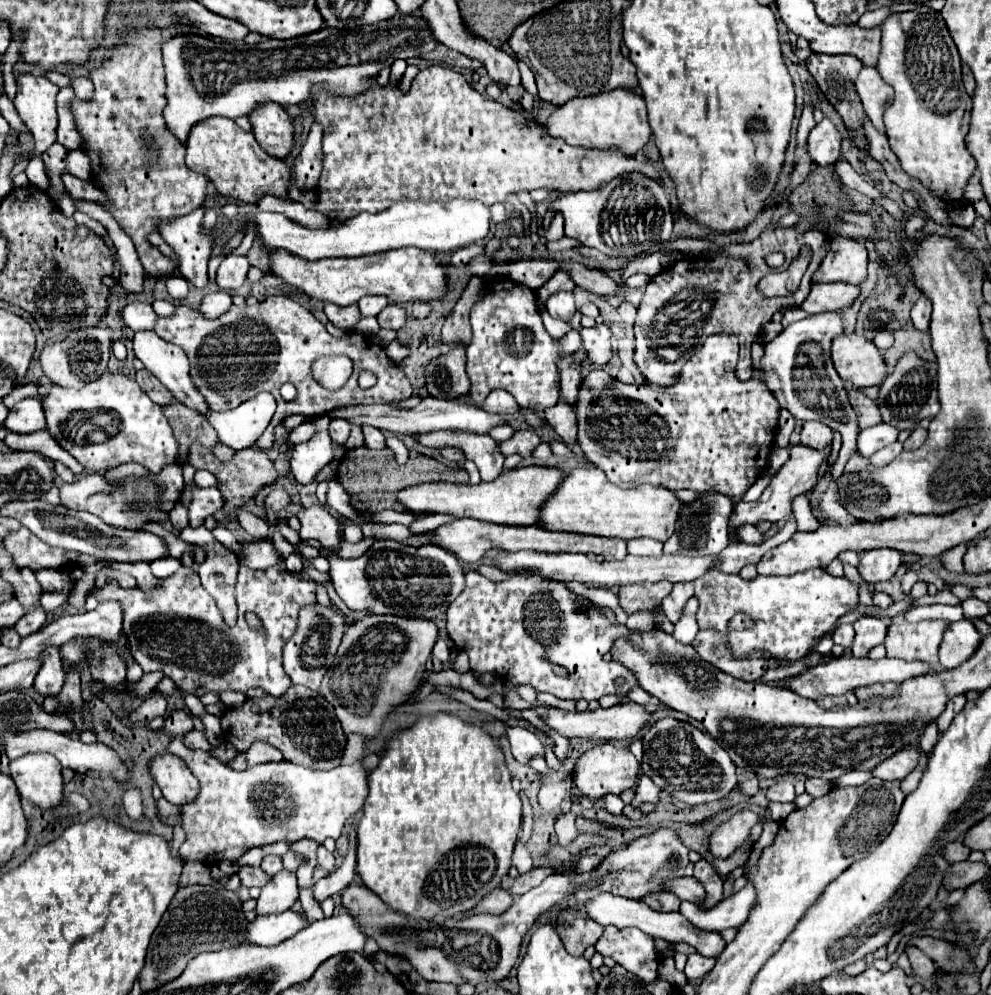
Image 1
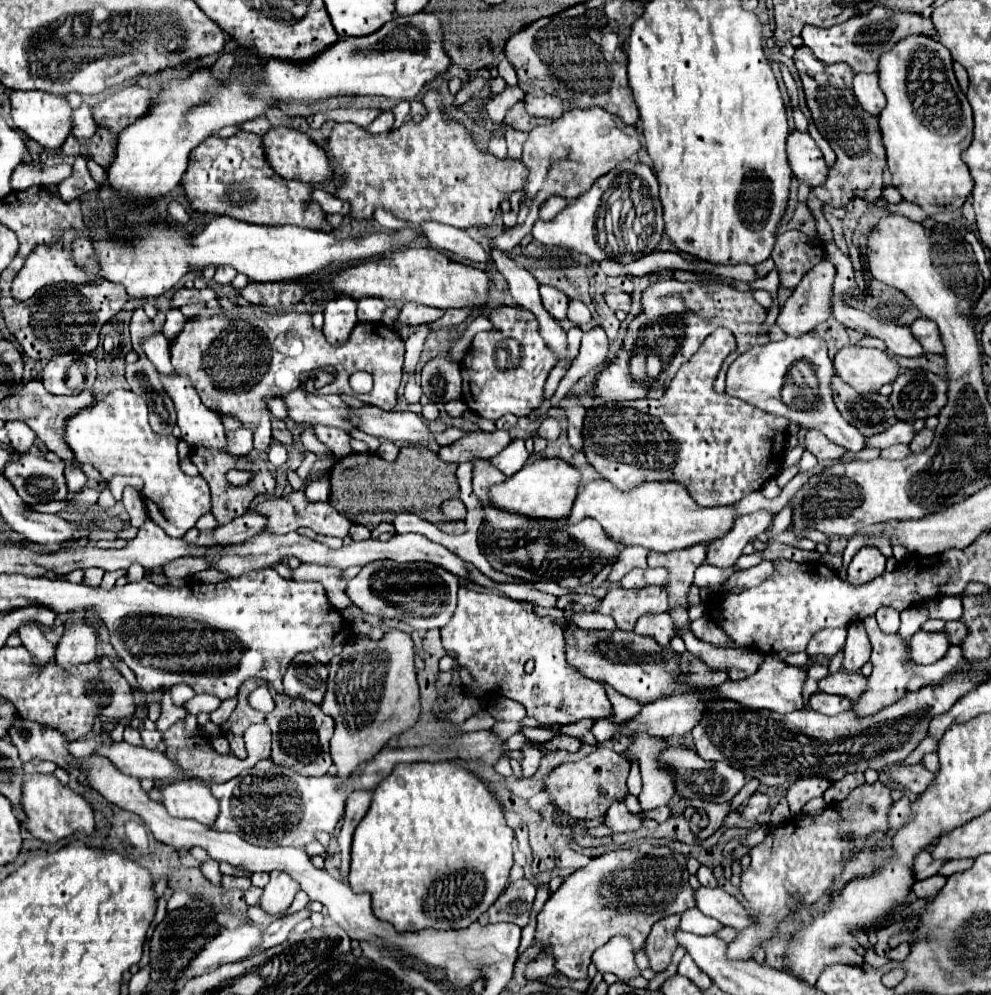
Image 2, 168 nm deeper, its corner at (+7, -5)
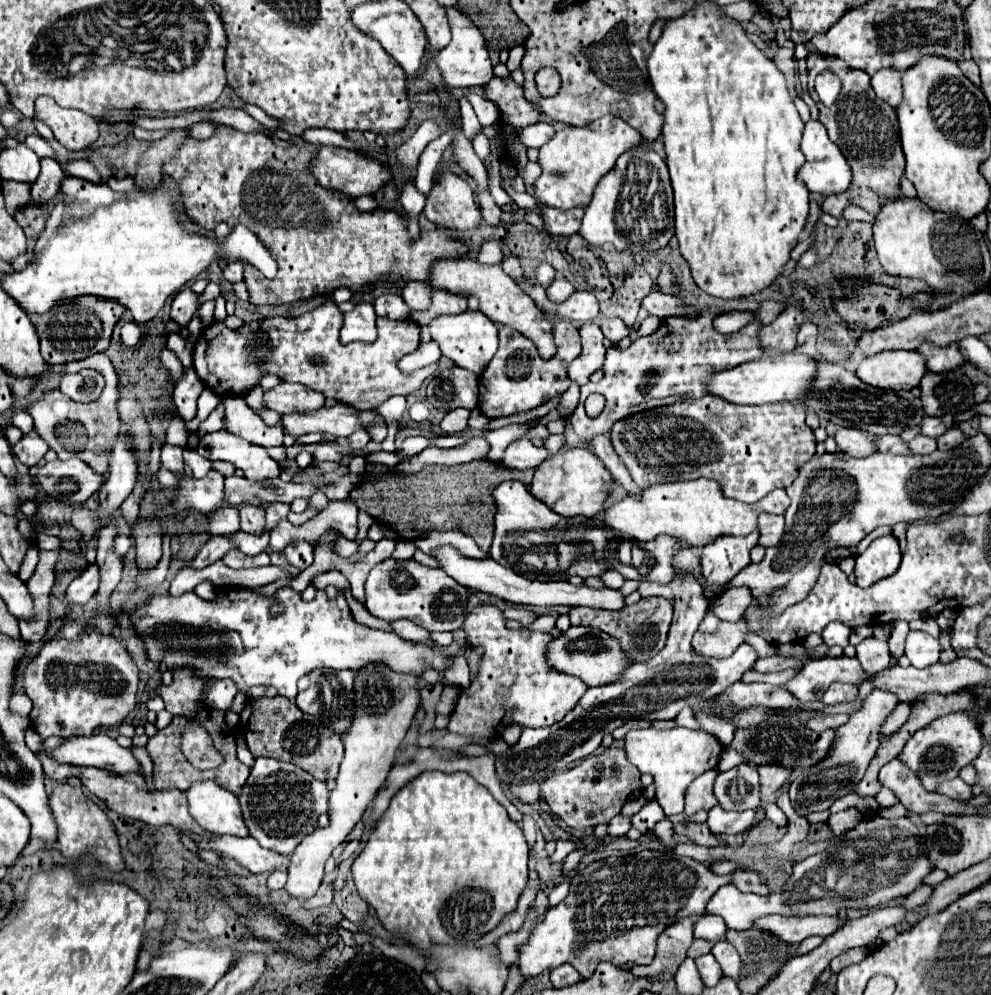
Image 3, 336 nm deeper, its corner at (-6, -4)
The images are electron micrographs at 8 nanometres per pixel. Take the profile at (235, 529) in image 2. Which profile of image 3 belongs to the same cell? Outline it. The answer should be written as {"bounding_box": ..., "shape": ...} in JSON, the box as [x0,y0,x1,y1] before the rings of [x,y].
{"bounding_box":[194,534,238,568],"shape":[[[224,534],[224,536],[210,536],[210,540],[196,554],[194,566],[196,568],[206,568],[206,566],[222,560],[224,554],[230,552],[230,550],[238,550],[238,546],[236,546],[236,542],[228,534]]]}

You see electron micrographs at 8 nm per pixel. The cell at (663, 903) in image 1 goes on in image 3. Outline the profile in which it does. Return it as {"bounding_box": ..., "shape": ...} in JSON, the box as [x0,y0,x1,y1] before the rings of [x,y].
{"bounding_box":[632,918,694,976],"shape":[[[682,918],[676,924],[668,926],[658,938],[654,962],[644,968],[642,966],[632,968],[632,974],[634,976],[658,976],[664,972],[676,974],[676,968],[680,966],[680,962],[684,962],[686,952],[694,940],[692,926],[694,926],[694,918]]]}

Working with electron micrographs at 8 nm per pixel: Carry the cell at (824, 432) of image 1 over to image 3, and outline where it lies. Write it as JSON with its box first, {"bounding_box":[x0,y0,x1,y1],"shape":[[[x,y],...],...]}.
{"bounding_box":[834,426,876,458],"shape":[[[838,426],[834,440],[836,440],[838,450],[846,456],[852,456],[852,458],[864,458],[876,450],[872,444],[872,436],[866,432],[860,432],[856,428]]]}

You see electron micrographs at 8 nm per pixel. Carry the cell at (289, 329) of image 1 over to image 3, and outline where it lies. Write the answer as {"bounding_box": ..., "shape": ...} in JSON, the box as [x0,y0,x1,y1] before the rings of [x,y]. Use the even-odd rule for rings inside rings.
{"bounding_box":[194,300,430,410],"shape":[[[332,300],[298,318],[266,318],[256,324],[256,336],[252,340],[248,340],[248,328],[252,324],[230,330],[224,322],[212,322],[194,344],[194,370],[206,388],[218,396],[242,396],[260,386],[262,376],[268,372],[284,382],[300,382],[320,390],[326,398],[336,398],[356,410],[378,410],[390,396],[412,394],[428,378],[430,370],[404,376],[396,366],[402,356],[412,354],[420,344],[420,328],[414,322],[378,318],[378,338],[372,344],[356,342],[348,346],[342,346],[338,340],[340,326],[342,312]],[[314,356],[320,356],[322,362],[312,362]]]}

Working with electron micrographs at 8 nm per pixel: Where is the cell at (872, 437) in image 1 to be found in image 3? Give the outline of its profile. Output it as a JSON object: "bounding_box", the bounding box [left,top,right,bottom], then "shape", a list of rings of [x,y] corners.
{"bounding_box":[920,416,946,438],"shape":[[[926,416],[926,418],[922,420],[922,424],[920,424],[920,434],[922,434],[922,436],[938,438],[944,430],[946,430],[946,428],[944,428],[944,424],[942,424],[940,418],[930,418],[930,416]]]}

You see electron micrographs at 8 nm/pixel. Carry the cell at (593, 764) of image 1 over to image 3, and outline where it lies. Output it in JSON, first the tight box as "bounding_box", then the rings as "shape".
{"bounding_box":[542,748,642,830],"shape":[[[606,748],[600,754],[586,756],[570,770],[560,770],[542,782],[542,798],[550,810],[574,830],[588,830],[604,820],[612,820],[628,800],[642,796],[640,772],[630,764],[620,748]]]}

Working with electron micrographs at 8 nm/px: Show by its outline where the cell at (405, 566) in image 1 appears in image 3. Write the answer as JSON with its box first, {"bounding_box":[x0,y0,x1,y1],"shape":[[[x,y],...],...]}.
{"bounding_box":[364,560,468,630],"shape":[[[384,560],[370,570],[366,580],[366,602],[364,606],[376,618],[386,622],[408,618],[414,624],[428,630],[458,630],[462,628],[468,614],[468,588],[452,580],[440,568],[428,568],[414,560]]]}

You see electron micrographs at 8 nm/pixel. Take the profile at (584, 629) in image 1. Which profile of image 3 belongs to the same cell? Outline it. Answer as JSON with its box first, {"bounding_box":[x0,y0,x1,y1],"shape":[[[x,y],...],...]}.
{"bounding_box":[450,604,588,738],"shape":[[[496,604],[474,606],[466,616],[464,632],[466,646],[480,646],[484,652],[474,682],[460,692],[458,704],[450,716],[450,732],[470,734],[474,738],[498,738],[502,734],[498,728],[510,724],[520,724],[524,728],[552,726],[564,720],[588,690],[580,678],[556,672],[556,668],[546,664],[546,650],[554,640],[550,632],[506,628],[504,612]]]}

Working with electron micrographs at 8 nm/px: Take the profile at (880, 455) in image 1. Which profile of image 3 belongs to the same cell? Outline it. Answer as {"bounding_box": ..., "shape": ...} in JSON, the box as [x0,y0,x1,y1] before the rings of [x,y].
{"bounding_box":[908,436,936,454],"shape":[[[916,436],[912,442],[908,442],[908,448],[912,454],[930,454],[936,450],[936,440],[928,436]]]}

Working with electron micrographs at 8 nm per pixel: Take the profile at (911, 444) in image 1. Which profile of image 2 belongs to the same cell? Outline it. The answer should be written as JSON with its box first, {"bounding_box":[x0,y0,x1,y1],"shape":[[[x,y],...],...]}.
{"bounding_box":[911,427,933,453],"shape":[[[925,427],[923,431],[919,431],[915,435],[915,441],[911,441],[911,451],[913,453],[921,453],[921,451],[925,451],[931,445],[931,441],[933,441],[933,429]]]}

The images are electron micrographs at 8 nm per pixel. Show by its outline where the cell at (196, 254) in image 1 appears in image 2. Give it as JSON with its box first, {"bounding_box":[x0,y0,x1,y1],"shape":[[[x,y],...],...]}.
{"bounding_box":[171,289,215,309],"shape":[[[179,289],[173,299],[171,299],[171,307],[173,309],[181,309],[183,305],[191,305],[191,303],[207,303],[215,297],[215,291],[211,289],[203,289],[203,291],[197,291],[197,289]]]}

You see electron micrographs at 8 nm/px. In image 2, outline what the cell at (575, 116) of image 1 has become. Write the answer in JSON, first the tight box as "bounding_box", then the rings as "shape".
{"bounding_box":[493,107,639,251],"shape":[[[601,107],[589,109],[571,109],[555,121],[537,125],[529,139],[523,145],[521,161],[529,169],[527,185],[523,187],[523,199],[519,209],[519,221],[513,229],[493,239],[493,245],[501,251],[511,251],[519,241],[533,229],[533,223],[539,217],[539,207],[553,195],[563,199],[575,199],[583,195],[595,179],[609,173],[619,161],[629,159],[639,151],[639,131],[637,127],[623,125],[617,117],[607,113]]]}

